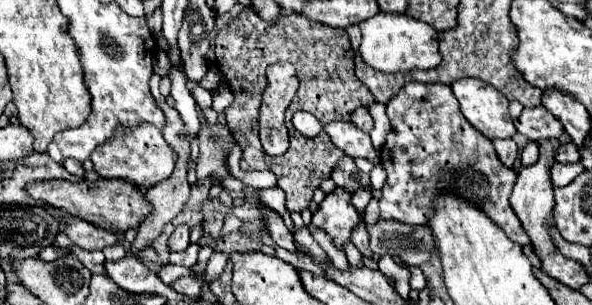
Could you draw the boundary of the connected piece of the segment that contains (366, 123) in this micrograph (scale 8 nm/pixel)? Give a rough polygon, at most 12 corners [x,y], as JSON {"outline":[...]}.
{"outline":[[368,107],[352,113],[352,123],[364,133],[370,133],[374,123]]}

